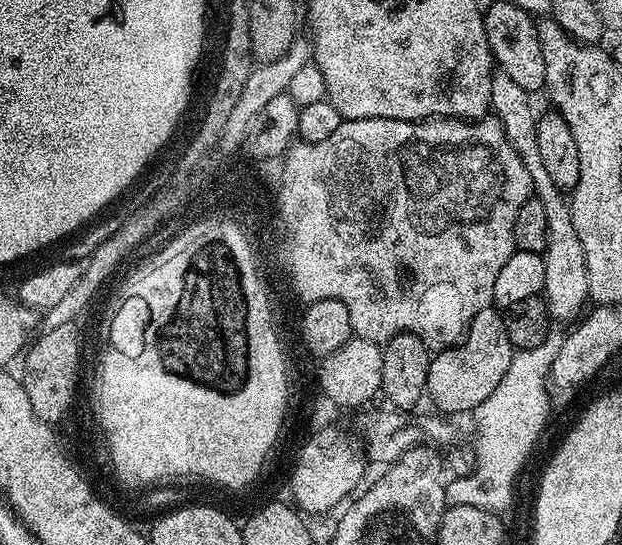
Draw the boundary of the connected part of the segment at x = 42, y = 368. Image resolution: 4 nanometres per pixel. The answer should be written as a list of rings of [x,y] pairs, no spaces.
[[[65,325],[48,327],[45,333],[36,334],[37,342],[24,350],[25,377],[23,384],[27,391],[27,399],[31,399],[31,407],[40,421],[50,423],[64,422],[69,407],[69,394],[72,393],[73,379],[77,367],[77,337],[74,328]]]

